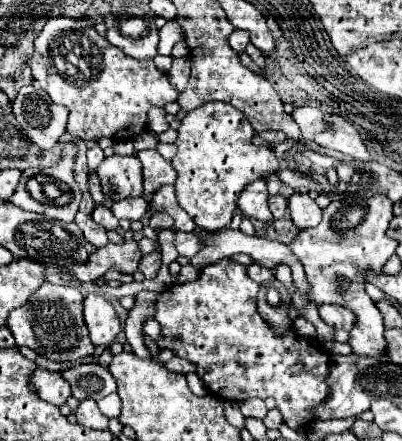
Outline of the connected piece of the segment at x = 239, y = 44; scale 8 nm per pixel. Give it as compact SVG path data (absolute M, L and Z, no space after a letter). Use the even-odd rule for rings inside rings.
M235 30L231 36L229 36L229 44L235 52L245 52L247 44L249 44L249 34L247 30Z

